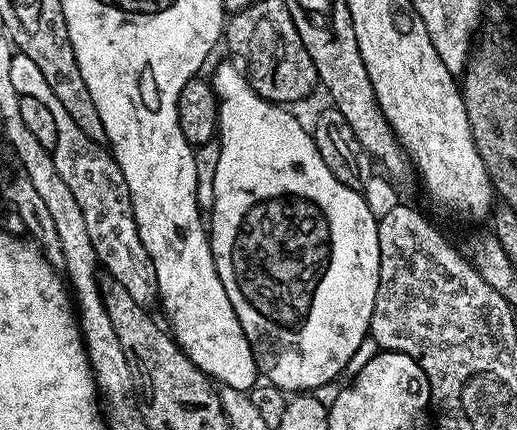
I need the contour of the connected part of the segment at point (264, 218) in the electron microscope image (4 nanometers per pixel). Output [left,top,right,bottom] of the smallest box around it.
[210,62,380,394]

